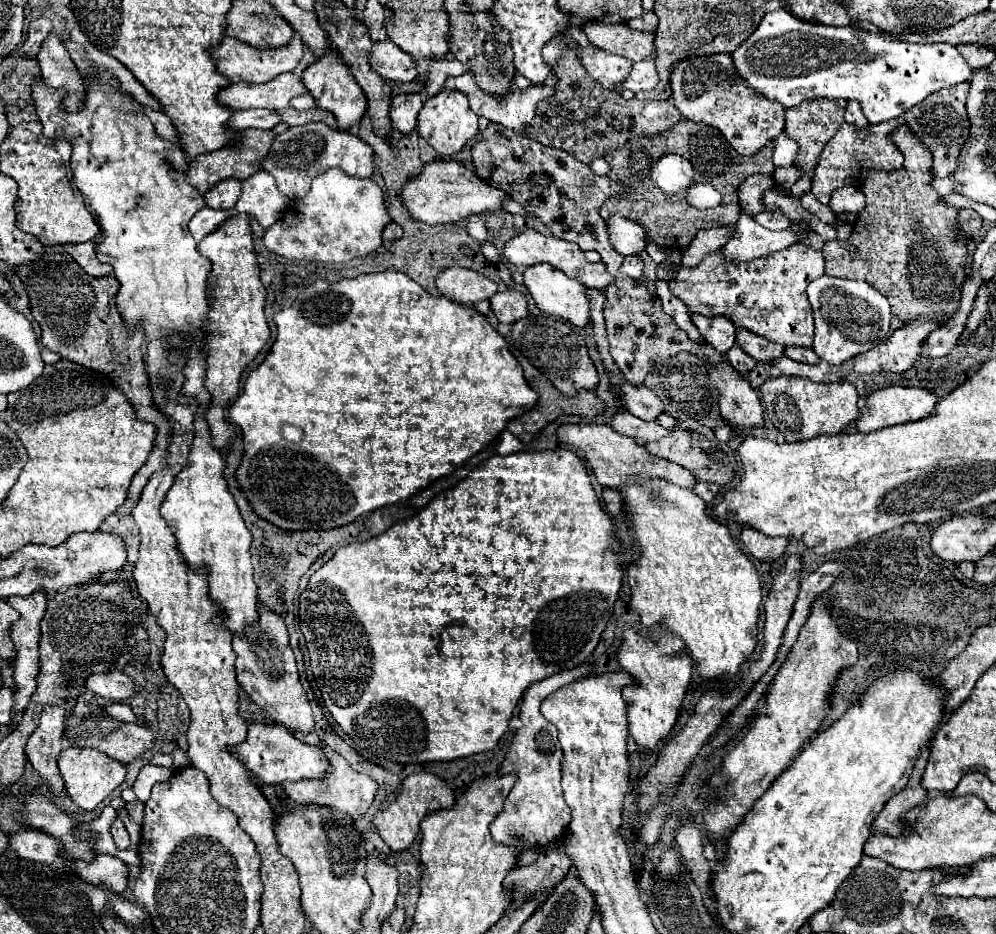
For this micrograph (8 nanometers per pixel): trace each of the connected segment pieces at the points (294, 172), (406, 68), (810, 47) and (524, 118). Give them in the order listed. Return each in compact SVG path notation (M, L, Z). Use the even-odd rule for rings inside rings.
M310 122L304 126L294 126L278 134L278 138L272 144L272 150L268 152L264 160L264 170L276 178L276 182L280 184L280 190L290 200L304 198L310 192L310 182L318 174L336 166L342 168L348 176L370 178L374 172L374 150L358 136L350 132L332 130L324 122Z
M390 40L372 46L372 70L390 82L414 82L418 78L416 62Z
M768 12L758 30L732 52L732 58L750 88L780 102L784 108L814 98L858 100L872 124L900 118L932 92L972 78L972 68L956 46L888 40L880 34L860 32L854 26L802 22L790 12Z
M462 74L462 76L456 76L456 78L448 78L444 82L444 88L448 90L458 90L462 94L468 96L468 102L470 102L470 108L474 114L478 116L484 116L496 124L502 124L506 128L512 128L516 132L522 132L524 124L528 124L534 116L534 110L536 110L536 104L548 96L552 96L554 88L552 86L532 86L532 88L526 88L526 90L514 90L512 94L508 94L506 98L492 98L488 96L486 92L480 92L480 88L476 88L476 82L472 80L472 74Z

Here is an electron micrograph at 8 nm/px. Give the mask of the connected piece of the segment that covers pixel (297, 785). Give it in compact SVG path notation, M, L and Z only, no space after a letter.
M320 742L318 748L330 760L328 772L320 780L300 780L300 782L292 782L292 784L280 784L282 794L288 796L288 800L292 800L296 804L326 806L326 808L334 808L334 810L338 810L342 814L348 814L352 820L362 818L368 812L368 808L372 806L372 802L374 802L378 784L368 774L356 772L354 768L350 768L350 764L338 752L334 752L330 746L326 746L324 742Z

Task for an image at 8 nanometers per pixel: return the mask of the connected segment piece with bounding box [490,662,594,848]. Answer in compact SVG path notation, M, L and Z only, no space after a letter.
M584 662L572 670L562 670L554 676L548 676L540 682L534 682L522 698L522 706L520 706L520 720L522 720L522 728L516 732L510 750L502 762L502 774L510 774L516 772L518 774L518 782L516 786L510 790L510 794L504 800L504 810L502 814L490 824L490 832L492 838L496 842L512 842L516 838L528 842L530 846L544 846L550 842L556 842L562 834L568 830L568 820L570 820L570 808L564 802L562 796L562 786L560 786L560 778L562 778L562 748L558 744L558 736L556 736L556 728L540 714L540 704L546 696L550 696L552 692L560 690L564 684L570 684L582 676L588 676L594 670L594 666L590 662Z

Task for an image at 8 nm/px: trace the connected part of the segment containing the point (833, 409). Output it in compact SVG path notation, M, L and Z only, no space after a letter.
M778 376L768 378L760 386L766 414L786 442L802 442L820 434L840 434L846 426L852 426L858 416L858 394L850 382L816 384L808 378Z

